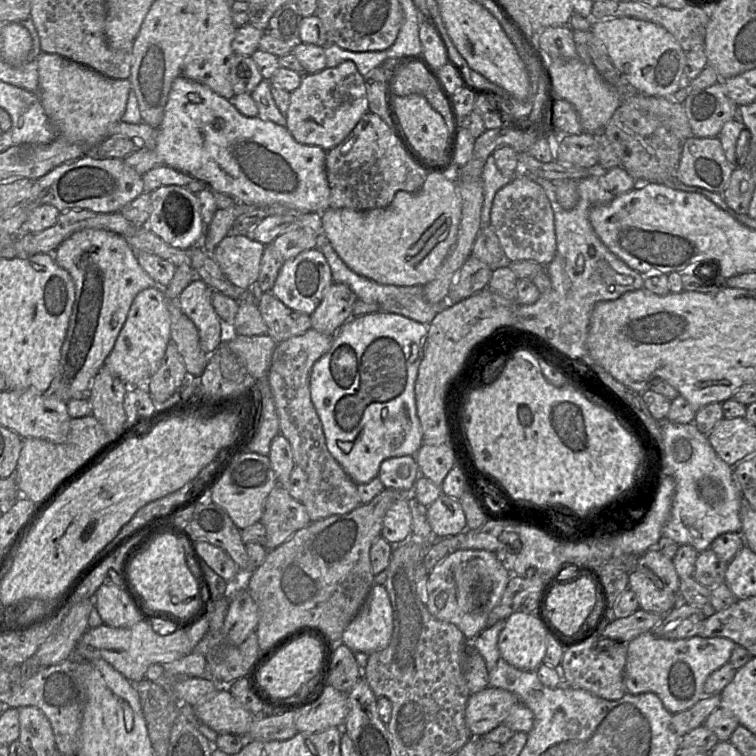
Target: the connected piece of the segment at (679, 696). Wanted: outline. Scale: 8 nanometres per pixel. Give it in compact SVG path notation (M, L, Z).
M652 632L640 634L628 642L624 669L626 692L655 693L672 714L687 710L703 697L705 680L716 669L729 662L737 644L723 637L699 635L684 639L658 638Z

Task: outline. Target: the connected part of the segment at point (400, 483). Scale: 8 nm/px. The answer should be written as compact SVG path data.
M406 455L384 460L380 465L378 478L387 489L412 493L419 475L415 456Z

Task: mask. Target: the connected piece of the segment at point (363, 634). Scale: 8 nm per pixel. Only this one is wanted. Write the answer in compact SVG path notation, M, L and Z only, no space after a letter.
M374 584L363 606L345 628L341 642L353 652L385 649L393 633L393 610L385 585Z

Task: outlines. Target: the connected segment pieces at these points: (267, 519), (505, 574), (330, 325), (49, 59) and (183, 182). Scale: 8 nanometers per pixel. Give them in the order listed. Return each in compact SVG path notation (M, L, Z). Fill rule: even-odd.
M277 484L266 499L260 522L266 528L265 548L270 551L308 526L311 520L305 506Z
M457 550L438 563L429 574L428 611L438 620L456 625L467 640L473 640L487 628L489 613L500 602L508 585L511 572L497 558L496 554L486 550Z
M333 282L311 315L311 328L334 336L352 317L356 294L345 284Z
M42 52L37 58L38 84L41 104L54 126L57 136L69 142L77 143L88 149L88 154L93 154L93 149L109 136L109 127L122 121L127 99L132 89L130 79L109 78L86 65L74 62L55 53Z
M169 166L154 167L142 175L142 179L144 193L149 194L159 187L169 185L181 186L197 194L208 186L205 182Z

